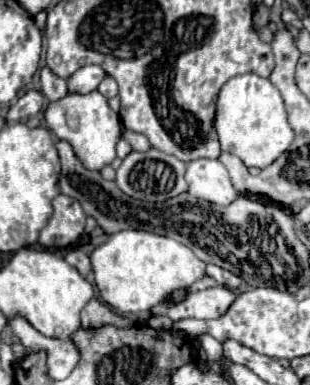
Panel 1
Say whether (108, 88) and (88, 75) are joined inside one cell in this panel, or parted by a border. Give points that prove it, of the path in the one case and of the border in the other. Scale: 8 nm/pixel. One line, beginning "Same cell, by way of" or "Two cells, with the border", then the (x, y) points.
Two cells, with the border (97, 90), (98, 85), (103, 81), (103, 78), (105, 78), (106, 75)

